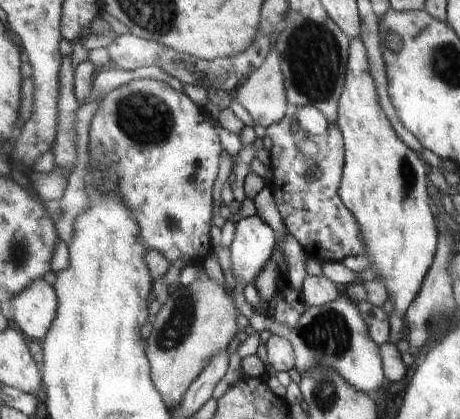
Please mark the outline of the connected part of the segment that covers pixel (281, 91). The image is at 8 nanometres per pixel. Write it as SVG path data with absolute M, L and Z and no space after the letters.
M272 48L263 64L235 90L236 101L249 112L254 124L266 129L287 116L288 96L281 64L281 54Z

